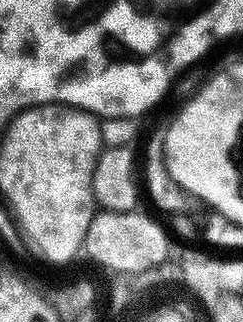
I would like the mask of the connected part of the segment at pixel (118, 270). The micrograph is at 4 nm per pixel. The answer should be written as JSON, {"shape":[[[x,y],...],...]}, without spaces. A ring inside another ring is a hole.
{"shape":[[[101,210],[94,213],[87,228],[83,247],[84,257],[109,262],[109,267],[114,269],[116,275],[139,273],[163,265],[170,257],[169,234],[151,215],[141,213],[137,210]]]}

